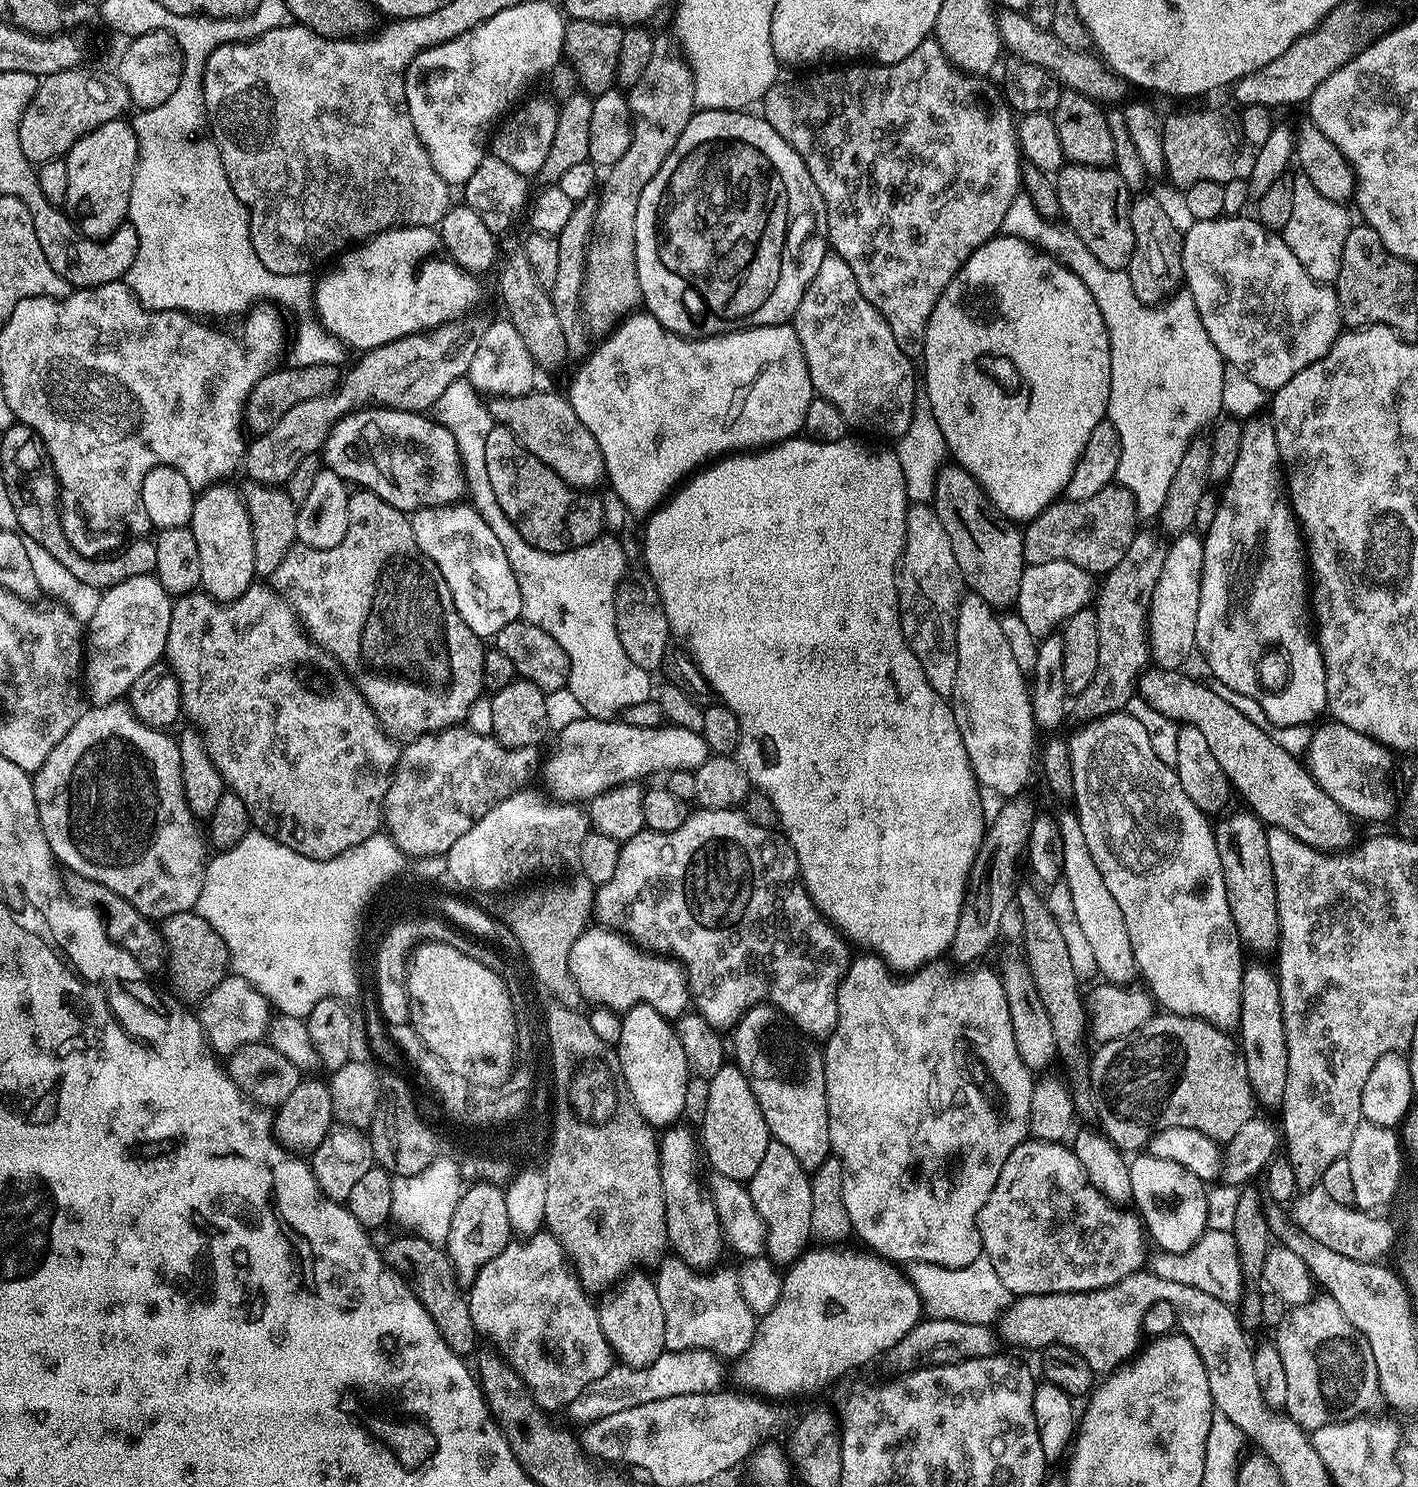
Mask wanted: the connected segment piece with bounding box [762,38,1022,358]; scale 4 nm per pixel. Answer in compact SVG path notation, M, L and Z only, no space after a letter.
M935 38L924 40L902 62L893 64L874 64L856 62L853 68L836 68L833 72L820 72L817 76L808 76L805 80L792 80L789 84L777 82L764 95L762 115L764 119L782 134L782 138L802 158L806 170L810 170L810 178L814 178L814 186L818 186L818 194L824 199L824 209L828 219L828 242L831 251L850 266L854 278L858 278L858 290L886 318L890 326L890 334L894 334L894 342L898 342L898 350L909 358L920 358L924 355L924 339L926 326L934 306L940 303L942 290L961 272L964 263L985 244L987 240L1000 232L1002 218L1013 211L1012 203L1016 195L1022 192L1022 157L1020 146L1016 142L1017 117L1004 98L1003 91L991 84L991 79L961 72L948 61L946 54L938 46Z

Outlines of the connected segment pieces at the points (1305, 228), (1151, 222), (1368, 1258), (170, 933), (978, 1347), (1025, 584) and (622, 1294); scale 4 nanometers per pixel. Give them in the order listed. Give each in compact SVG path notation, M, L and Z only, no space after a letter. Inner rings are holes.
M1303 174L1292 176L1294 186L1294 211L1290 213L1290 222L1286 222L1283 230L1284 241L1290 250L1294 250L1294 258L1302 262L1302 270L1310 274L1310 278L1319 284L1335 285L1342 258L1342 246L1346 246L1346 234L1354 226L1354 220L1345 205L1330 202L1330 198L1322 198L1318 190L1314 190L1310 178Z
M1140 194L1131 201L1128 209L1130 226L1134 230L1134 250L1128 259L1128 281L1134 294L1143 304L1158 304L1177 291L1182 280L1180 270L1181 233L1164 204L1156 196ZM1137 198L1137 200L1136 200ZM1177 283L1177 284L1176 284Z
M1313 1186L1301 1191L1291 1201L1290 1216L1296 1219L1296 1224L1301 1228L1307 1239L1316 1241L1321 1248L1343 1256L1345 1260L1353 1260L1359 1264L1371 1264L1385 1259L1384 1255L1393 1251L1397 1243L1398 1232L1391 1228L1380 1214L1369 1214L1356 1206L1339 1204L1326 1194L1326 1190Z
M196 911L166 918L159 925L159 930L168 947L166 968L169 973L172 971L172 984L182 999L193 1002L203 1000L206 994L210 994L210 990L214 990L214 986L218 986L218 982L229 975L226 942L222 942L218 930L214 930L214 926L210 926L210 922L206 922L206 918L202 918Z
M931 1318L921 1319L920 1323L914 1326L914 1330L910 1330L910 1334L906 1334L906 1338L902 1338L902 1342L898 1342L893 1348L886 1353L887 1359L892 1359L892 1364L901 1373L914 1372L917 1368L937 1368L938 1366L950 1366L951 1364L961 1364L967 1360L978 1360L980 1358L990 1358L991 1356L997 1355L998 1348L996 1348L996 1340L998 1344L998 1336L992 1333L993 1329L986 1324L975 1324L974 1322L954 1322L953 1320L933 1320Z
M1059 560L1027 565L1018 586L1014 612L1020 616L1032 636L1043 638L1055 633L1065 620L1078 614L1078 610L1089 607L1094 596L1092 580L1093 573L1082 570L1082 566L1074 566L1074 562Z
M629 1271L599 1297L598 1311L602 1334L612 1348L613 1357L631 1368L652 1364L666 1351L666 1318L662 1318L662 1302L658 1302L656 1281L644 1272Z

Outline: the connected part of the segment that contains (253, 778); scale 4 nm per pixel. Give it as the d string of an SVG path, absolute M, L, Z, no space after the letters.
M254 582L246 590L246 594L227 602L216 600L203 590L175 597L172 601L170 634L166 634L163 659L170 665L180 683L180 706L183 715L189 716L192 719L189 721L203 733L208 753L218 774L222 774L227 791L242 798L242 803L252 819L253 829L262 831L282 846L315 860L334 858L381 831L384 799L392 785L392 776L396 771L396 763L400 760L401 749L397 741L380 727L380 719L356 688L356 683L348 677L344 667L336 661L335 656L312 641L296 611L271 583Z

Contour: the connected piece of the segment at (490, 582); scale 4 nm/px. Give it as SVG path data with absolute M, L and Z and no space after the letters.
M444 505L411 513L414 538L422 554L438 566L462 622L478 637L495 638L502 626L521 619L522 590L518 590L518 578L514 578L510 558L506 558L498 534L490 530L474 507L460 507Z

